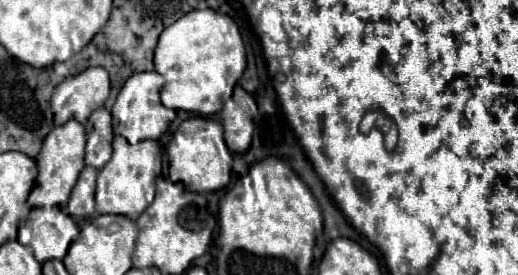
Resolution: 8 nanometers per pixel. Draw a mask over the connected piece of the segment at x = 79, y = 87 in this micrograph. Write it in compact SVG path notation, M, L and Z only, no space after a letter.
M89 67L79 75L67 77L59 83L51 97L51 109L55 113L55 125L63 125L69 119L87 123L89 115L103 107L111 93L109 73L103 67Z

